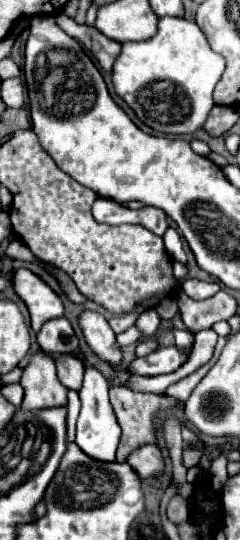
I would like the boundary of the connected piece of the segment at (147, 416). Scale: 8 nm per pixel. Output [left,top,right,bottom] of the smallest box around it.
[109,387,181,461]

